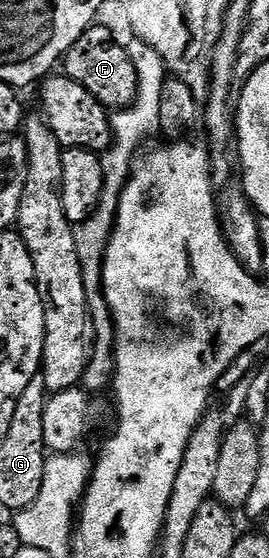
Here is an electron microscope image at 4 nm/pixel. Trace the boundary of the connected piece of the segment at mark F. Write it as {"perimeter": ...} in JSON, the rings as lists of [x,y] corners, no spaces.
{"perimeter":[[[90,26],[63,57],[63,72],[70,80],[82,84],[109,110],[129,107],[137,93],[137,76],[126,49],[113,44],[113,36],[105,28]]]}

